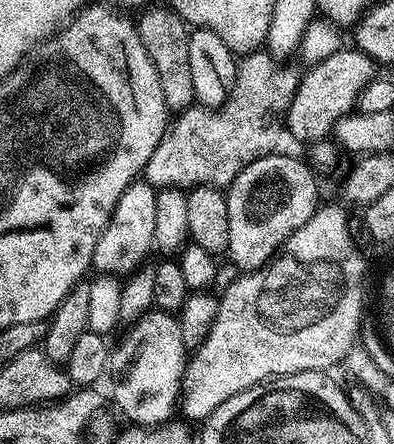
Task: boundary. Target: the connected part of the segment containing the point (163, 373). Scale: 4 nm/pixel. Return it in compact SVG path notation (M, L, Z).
M153 310L127 329L124 341L110 352L110 372L116 375L111 399L125 421L142 428L154 428L173 419L182 400L184 369L189 349L182 342L179 319L173 313Z

